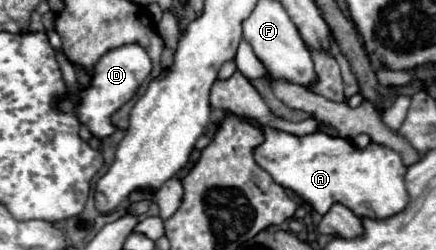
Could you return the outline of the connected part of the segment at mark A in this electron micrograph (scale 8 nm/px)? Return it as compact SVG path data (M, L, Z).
M262 127L262 131L266 141L254 153L258 165L266 169L278 185L292 189L308 201L320 215L326 215L334 203L342 203L360 219L386 219L406 207L406 167L400 155L392 149L382 149L382 145L374 143L366 149L356 149L352 141L330 137L320 131L304 137L276 131L272 127Z

